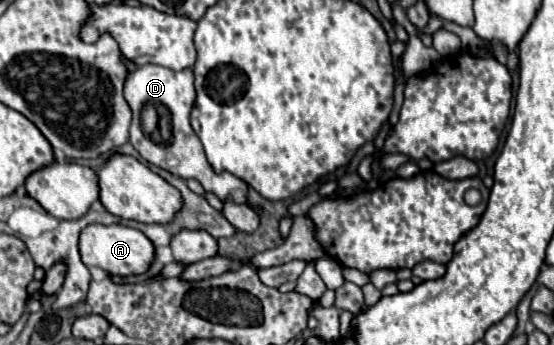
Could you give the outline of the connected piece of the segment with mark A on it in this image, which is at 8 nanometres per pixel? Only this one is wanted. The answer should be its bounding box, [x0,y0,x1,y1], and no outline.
[79,225,155,277]

